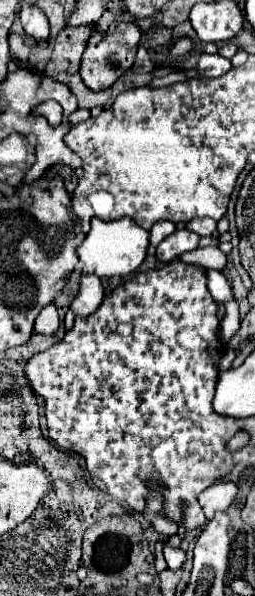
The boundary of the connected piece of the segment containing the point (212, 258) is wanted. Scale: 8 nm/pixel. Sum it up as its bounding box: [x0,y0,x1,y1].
[180,246,226,270]

